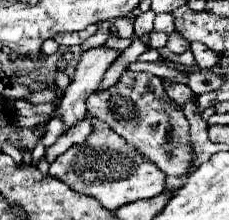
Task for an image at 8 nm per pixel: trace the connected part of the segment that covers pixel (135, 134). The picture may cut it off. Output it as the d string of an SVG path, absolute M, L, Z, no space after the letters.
M124 71L116 85L92 93L86 101L88 115L106 121L118 135L132 143L146 159L158 165L166 175L186 177L188 161L192 161L192 145L188 145L190 125L178 105L166 95L162 81L152 73Z

